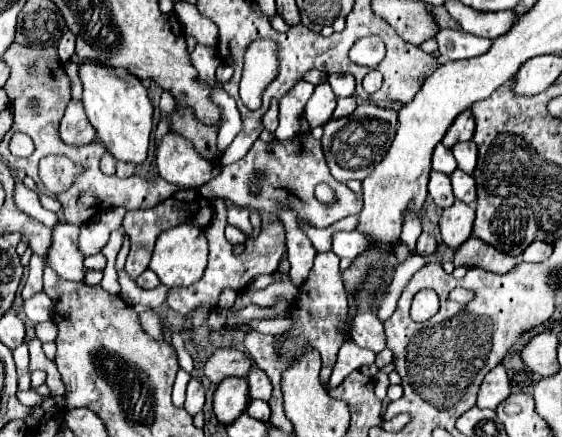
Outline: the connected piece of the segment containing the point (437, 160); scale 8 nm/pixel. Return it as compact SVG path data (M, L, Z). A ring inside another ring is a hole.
M437 144L435 152L433 152L433 170L447 174L447 176L453 170L457 170L457 160L453 158L453 152L449 148L445 148L443 144Z

